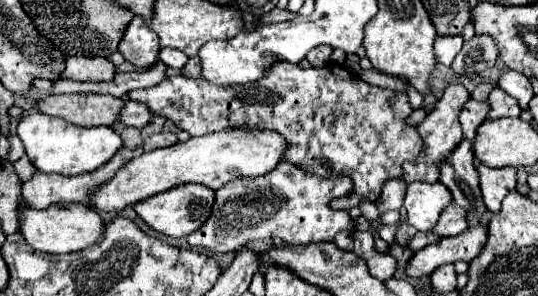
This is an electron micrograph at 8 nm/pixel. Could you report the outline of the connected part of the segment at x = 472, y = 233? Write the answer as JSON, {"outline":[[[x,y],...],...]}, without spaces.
{"outline":[[[485,227],[467,229],[465,233],[455,235],[455,237],[443,237],[437,243],[427,245],[425,249],[421,249],[413,255],[413,259],[407,265],[407,275],[411,275],[411,277],[429,275],[439,265],[455,263],[459,259],[469,263],[473,257],[479,255],[479,251],[483,249],[485,243],[487,243]]]}

